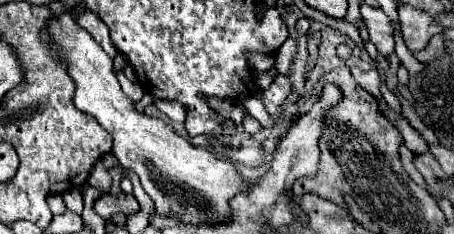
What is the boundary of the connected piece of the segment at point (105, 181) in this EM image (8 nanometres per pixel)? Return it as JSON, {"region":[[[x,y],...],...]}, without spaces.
{"region":[[[101,161],[95,165],[95,169],[93,169],[93,173],[91,173],[91,177],[89,177],[89,181],[87,181],[91,187],[95,187],[95,189],[99,189],[103,195],[105,193],[109,193],[109,189],[111,189],[111,175],[107,173],[107,169],[101,165]]]}

